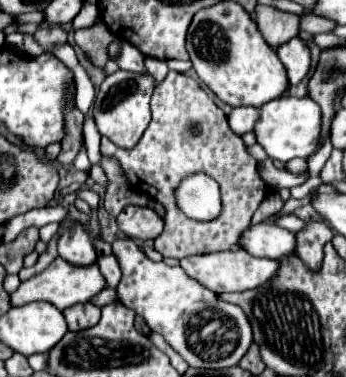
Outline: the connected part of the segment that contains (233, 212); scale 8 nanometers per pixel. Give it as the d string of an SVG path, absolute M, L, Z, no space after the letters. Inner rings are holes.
M167 74L167 78L153 92L151 112L153 118L137 146L127 150L115 146L107 138L101 138L101 154L117 158L129 184L145 194L151 194L151 198L165 208L165 230L155 240L155 250L177 260L191 254L231 250L243 230L249 228L253 212L267 194L267 186L257 172L257 160L247 154L241 136L229 128L225 112L211 100L199 82L187 74ZM191 172L207 172L221 186L223 216L211 224L187 220L187 216L179 216L179 208L175 208L175 196L171 196L171 190L175 190L175 184Z

